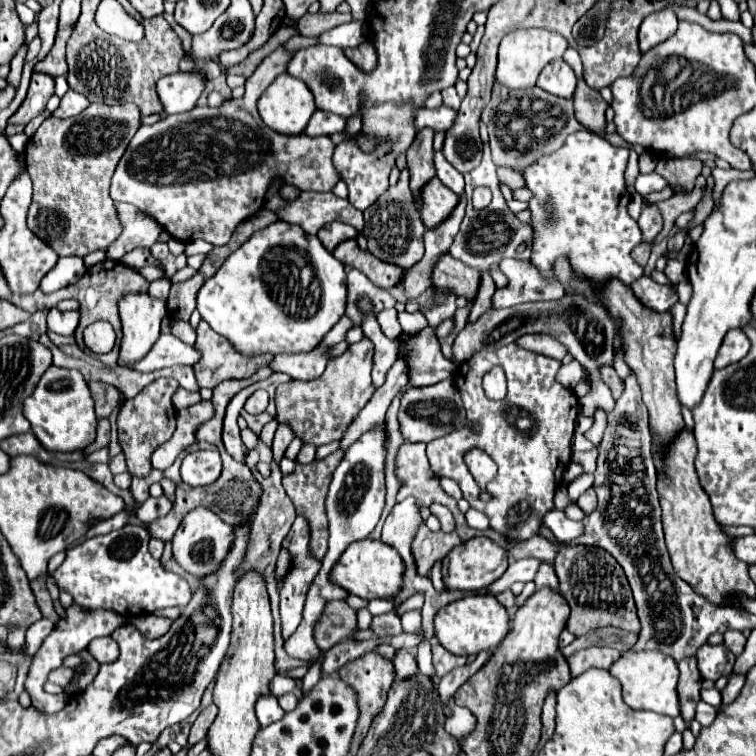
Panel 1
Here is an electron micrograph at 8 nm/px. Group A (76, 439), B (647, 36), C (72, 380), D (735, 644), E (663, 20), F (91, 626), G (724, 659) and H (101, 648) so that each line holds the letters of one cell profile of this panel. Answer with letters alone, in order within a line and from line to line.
A C
B E
D
F
G
H

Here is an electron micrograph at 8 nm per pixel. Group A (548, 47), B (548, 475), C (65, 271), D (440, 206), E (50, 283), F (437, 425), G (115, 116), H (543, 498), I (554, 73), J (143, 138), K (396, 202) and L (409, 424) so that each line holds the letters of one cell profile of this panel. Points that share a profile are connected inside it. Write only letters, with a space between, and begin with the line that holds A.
A
B H
C E
D
F L
G
I
J
K

